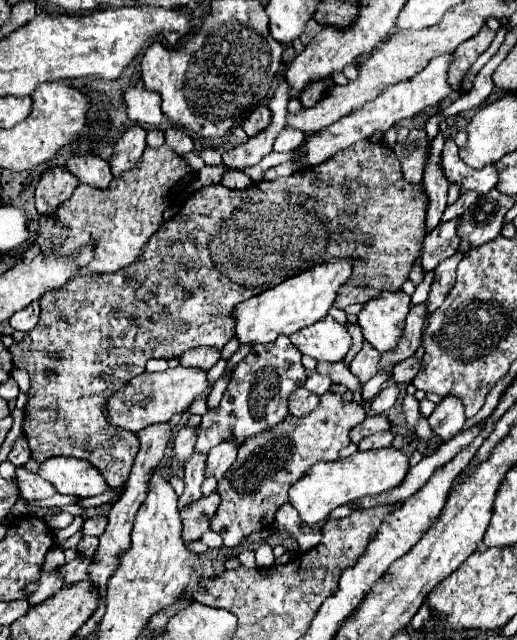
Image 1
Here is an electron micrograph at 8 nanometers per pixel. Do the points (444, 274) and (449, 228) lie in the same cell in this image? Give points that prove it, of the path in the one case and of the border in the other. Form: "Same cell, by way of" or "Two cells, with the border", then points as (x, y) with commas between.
Two cells, with the border (433, 271), (441, 262), (443, 262), (443, 260), (450, 258), (451, 256), (453, 256), (453, 254), (455, 254), (456, 251), (458, 251)

